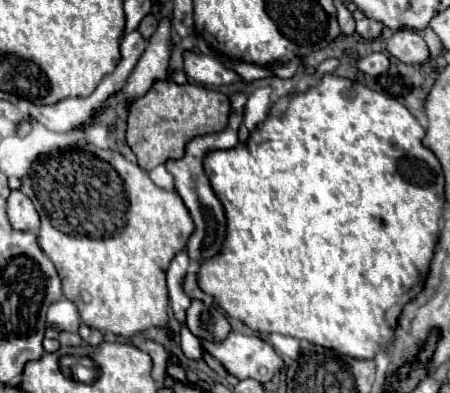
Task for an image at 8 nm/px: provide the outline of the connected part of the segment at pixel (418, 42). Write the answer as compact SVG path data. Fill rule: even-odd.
M399 29L387 41L387 51L407 65L423 65L429 59L427 43L413 29Z

